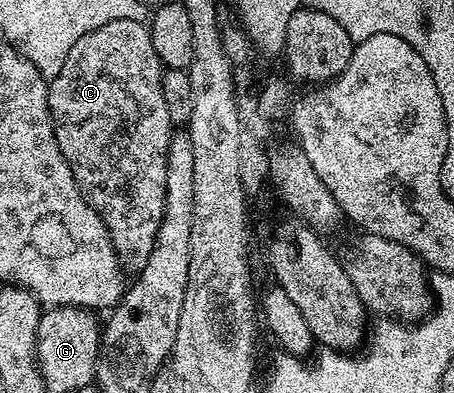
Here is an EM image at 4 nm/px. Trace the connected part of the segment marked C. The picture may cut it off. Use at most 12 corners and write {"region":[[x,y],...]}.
{"region":[[143,19],[79,38],[48,85],[58,150],[132,274],[174,125]]}

